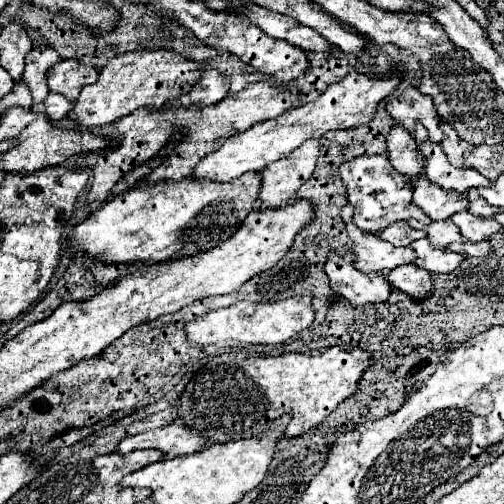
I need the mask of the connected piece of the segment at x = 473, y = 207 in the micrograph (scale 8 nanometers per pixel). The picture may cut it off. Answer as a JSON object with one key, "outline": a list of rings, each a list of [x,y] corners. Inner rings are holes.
{"outline":[[[469,189],[465,195],[467,195],[467,199],[469,199],[469,213],[473,213],[473,215],[493,217],[495,213],[503,211],[501,207],[493,207],[493,205],[489,205],[489,203],[477,193],[477,189]]]}

